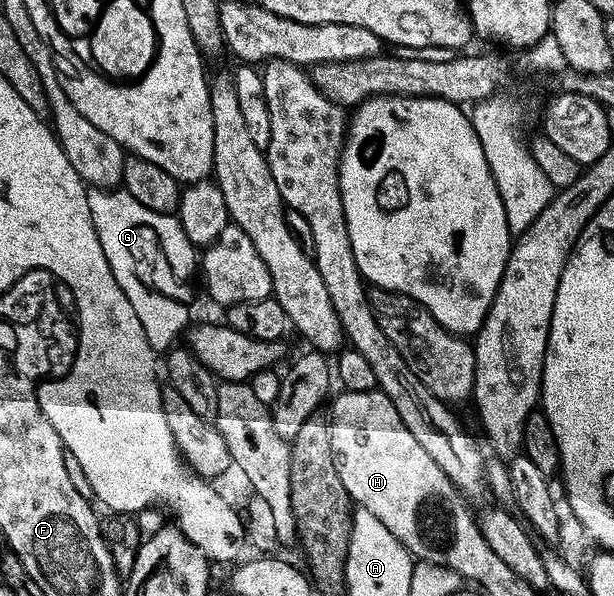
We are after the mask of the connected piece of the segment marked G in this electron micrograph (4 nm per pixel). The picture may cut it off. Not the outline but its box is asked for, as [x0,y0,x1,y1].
[89,189,198,353]

